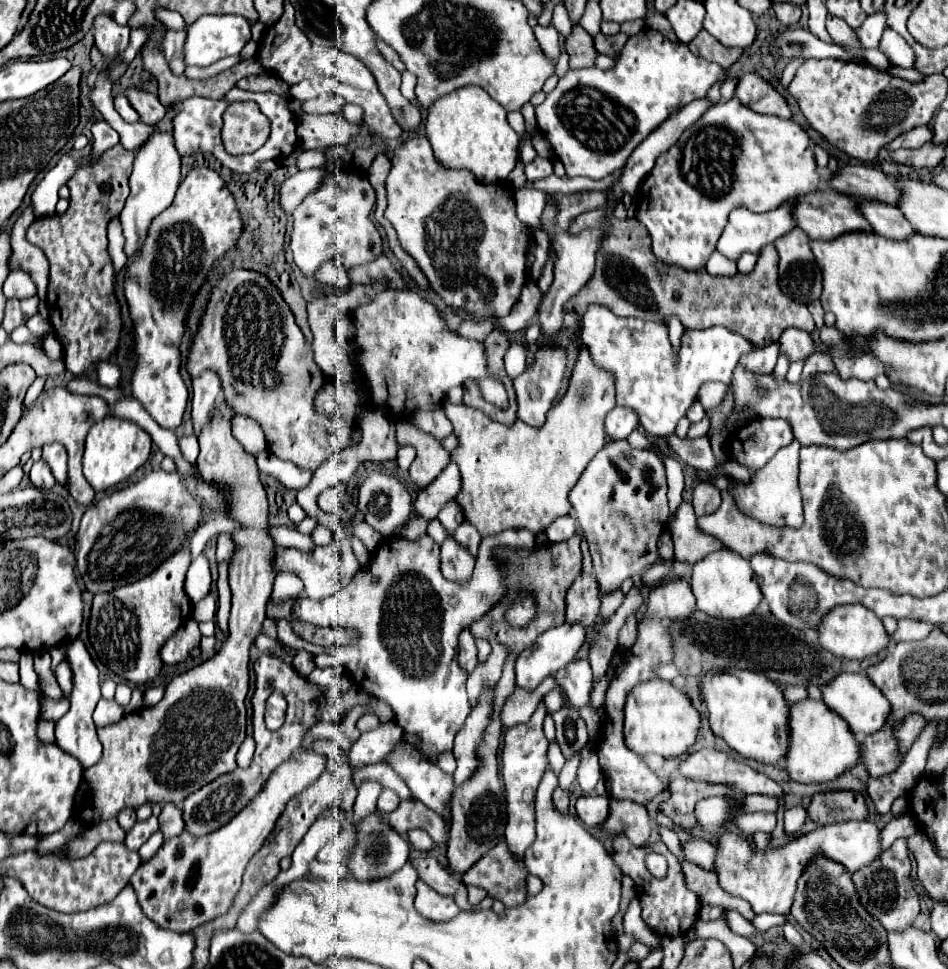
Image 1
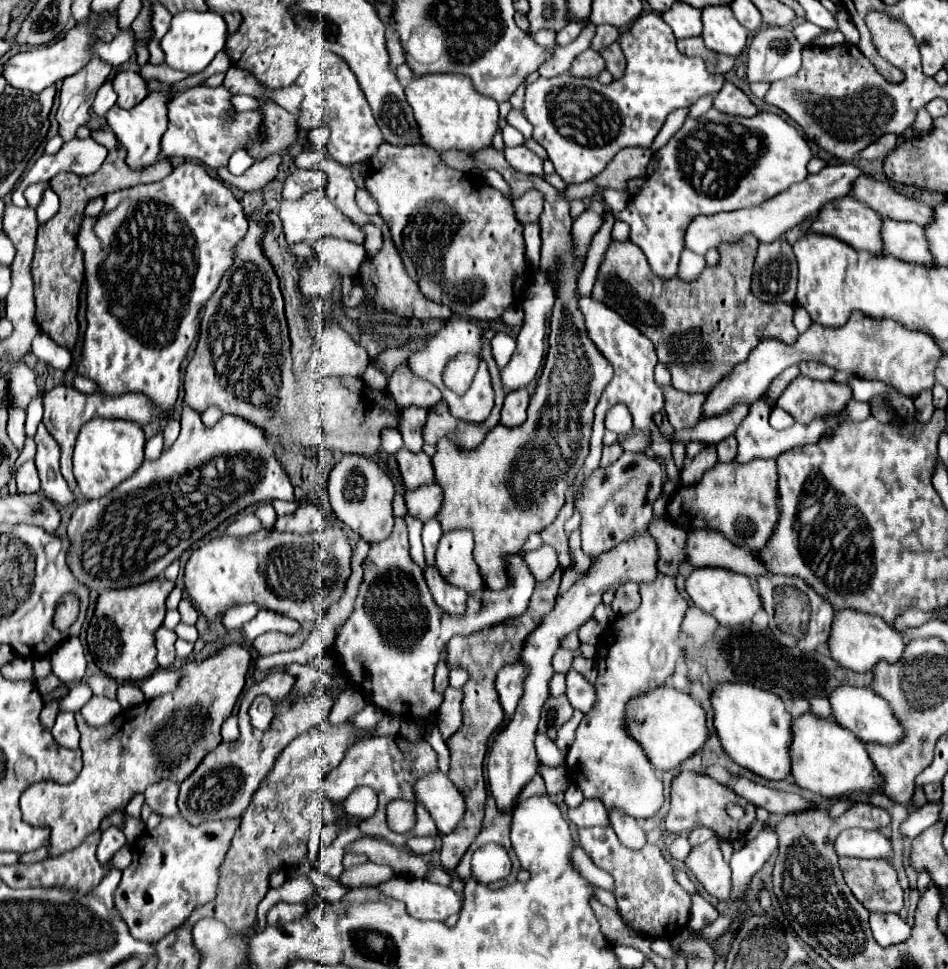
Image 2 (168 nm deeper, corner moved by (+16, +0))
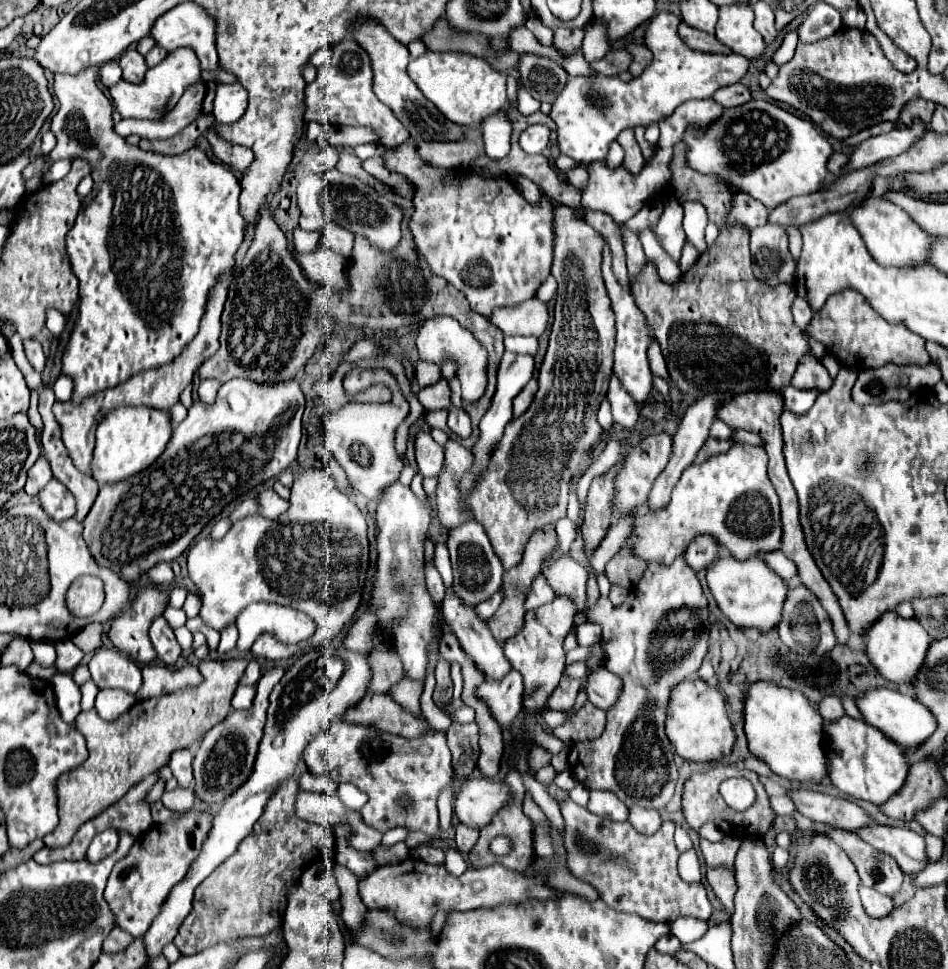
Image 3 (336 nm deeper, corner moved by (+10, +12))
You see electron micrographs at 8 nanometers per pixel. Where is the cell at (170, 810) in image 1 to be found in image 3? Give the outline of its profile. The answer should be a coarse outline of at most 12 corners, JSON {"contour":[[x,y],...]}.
{"contour":[[180,749],[170,757],[178,787],[192,785],[192,749]]}

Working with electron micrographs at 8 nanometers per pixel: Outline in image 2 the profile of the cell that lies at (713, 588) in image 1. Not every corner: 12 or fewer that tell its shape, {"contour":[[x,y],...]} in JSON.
{"contour":[[720,567],[694,569],[686,591],[724,627],[762,609],[756,583]]}

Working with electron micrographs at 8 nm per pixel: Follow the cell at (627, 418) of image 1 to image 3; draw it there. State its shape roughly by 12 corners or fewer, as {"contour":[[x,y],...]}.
{"contour":[[618,379],[610,381],[608,401],[618,425],[632,429],[638,419],[638,405]]}

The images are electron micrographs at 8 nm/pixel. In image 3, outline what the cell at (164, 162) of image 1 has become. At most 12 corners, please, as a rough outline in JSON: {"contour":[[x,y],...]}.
{"contour":[[178,49],[140,85],[110,89],[124,119],[162,119],[200,79],[194,51]]}

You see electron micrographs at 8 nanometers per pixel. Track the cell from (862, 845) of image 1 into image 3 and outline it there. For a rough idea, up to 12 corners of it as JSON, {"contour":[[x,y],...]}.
{"contour":[[872,823],[854,833],[892,855],[904,873],[928,863],[924,839],[910,829]]}

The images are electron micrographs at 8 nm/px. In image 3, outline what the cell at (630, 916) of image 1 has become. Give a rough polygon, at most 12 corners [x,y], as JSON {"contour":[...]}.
{"contour":[[524,773],[524,787],[532,793],[552,827],[564,837],[564,817],[556,799],[532,775]]}

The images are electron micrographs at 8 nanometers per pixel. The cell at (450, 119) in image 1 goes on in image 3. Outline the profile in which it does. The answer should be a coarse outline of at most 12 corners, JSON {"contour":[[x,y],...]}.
{"contour":[[426,51],[408,75],[462,127],[506,105],[506,77],[468,53]]}

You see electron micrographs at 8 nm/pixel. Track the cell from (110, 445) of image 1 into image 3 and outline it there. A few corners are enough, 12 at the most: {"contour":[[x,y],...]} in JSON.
{"contour":[[116,407],[96,427],[90,463],[102,485],[164,451],[168,411]]}

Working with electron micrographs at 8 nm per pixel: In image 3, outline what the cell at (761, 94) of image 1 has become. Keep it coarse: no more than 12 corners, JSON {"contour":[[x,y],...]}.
{"contour":[[744,83],[722,87],[712,95],[722,107],[738,107],[752,99]]}

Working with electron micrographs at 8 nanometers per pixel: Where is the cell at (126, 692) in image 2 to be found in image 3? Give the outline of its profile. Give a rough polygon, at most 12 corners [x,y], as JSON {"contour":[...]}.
{"contour":[[196,665],[142,667],[136,699],[150,699],[198,685]]}

